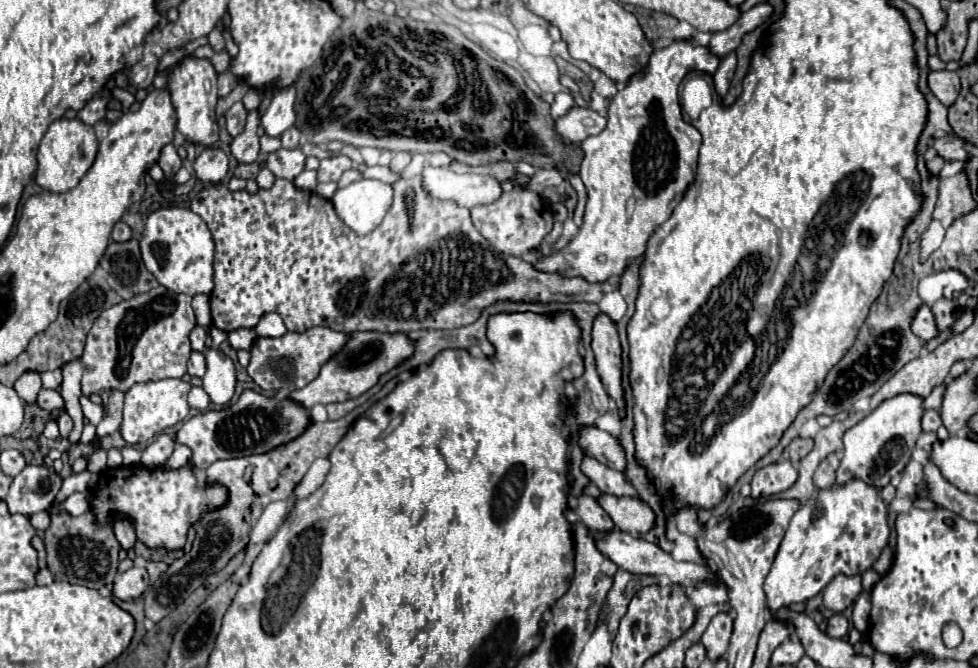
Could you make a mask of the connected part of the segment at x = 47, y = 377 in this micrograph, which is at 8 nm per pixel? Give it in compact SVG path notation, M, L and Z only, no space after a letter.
M52 370L52 372L42 372L42 388L52 388L56 390L62 382L62 374L60 370Z

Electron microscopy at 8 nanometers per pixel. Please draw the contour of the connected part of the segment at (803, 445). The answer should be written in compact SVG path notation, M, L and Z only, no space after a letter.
M794 440L790 446L788 446L788 450L786 450L786 458L790 458L794 464L804 456L804 454L808 454L808 450L810 450L810 440Z

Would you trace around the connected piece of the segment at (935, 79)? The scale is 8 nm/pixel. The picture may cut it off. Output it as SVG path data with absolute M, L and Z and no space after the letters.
M948 70L930 72L928 88L940 102L944 102L944 106L952 106L952 102L956 100L956 96L960 92L960 78L956 72L948 72Z

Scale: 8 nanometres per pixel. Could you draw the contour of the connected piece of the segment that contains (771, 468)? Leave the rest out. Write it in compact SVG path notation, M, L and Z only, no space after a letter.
M788 460L768 464L760 468L750 482L752 498L768 498L782 490L788 490L796 482L796 478L798 470Z

